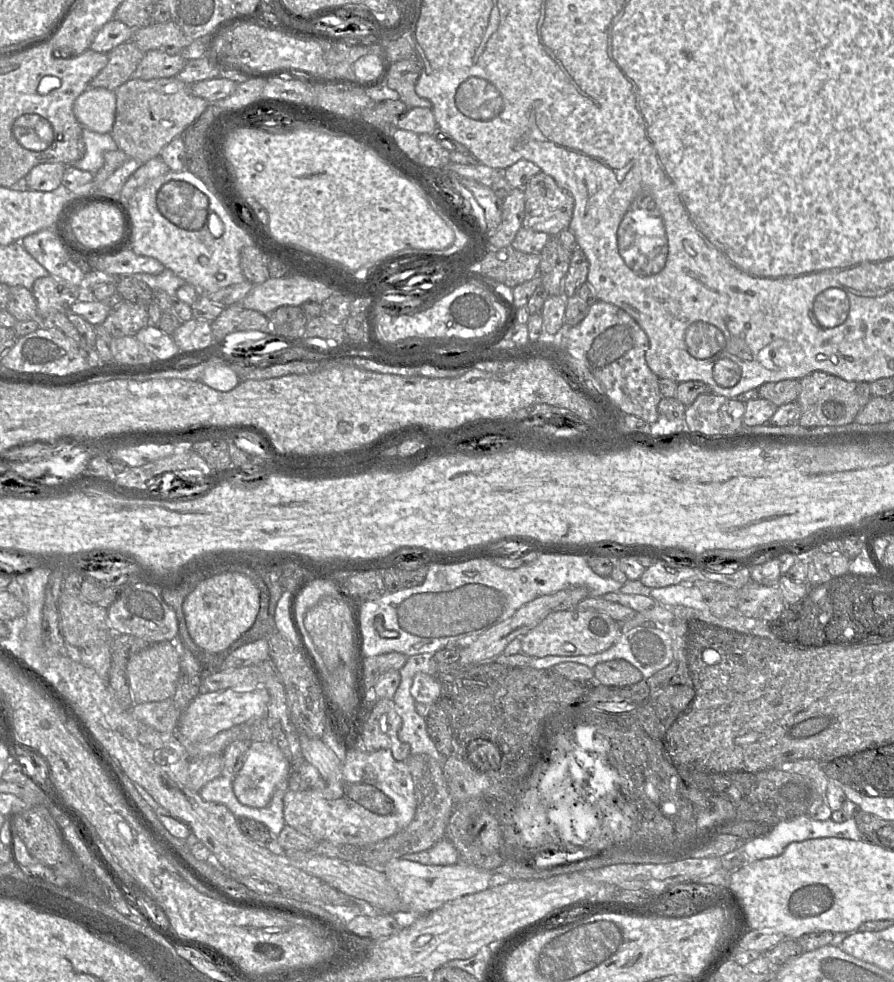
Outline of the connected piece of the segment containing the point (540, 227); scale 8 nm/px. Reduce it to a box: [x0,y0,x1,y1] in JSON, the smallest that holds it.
[522,172,573,236]

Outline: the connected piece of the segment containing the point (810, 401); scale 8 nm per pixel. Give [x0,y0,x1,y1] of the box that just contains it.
[797,371,872,427]

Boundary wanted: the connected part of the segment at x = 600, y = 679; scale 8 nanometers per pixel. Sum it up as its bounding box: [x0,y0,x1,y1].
[593,659,643,686]

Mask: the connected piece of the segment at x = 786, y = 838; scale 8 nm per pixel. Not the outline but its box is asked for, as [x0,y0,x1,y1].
[743,814,860,862]

